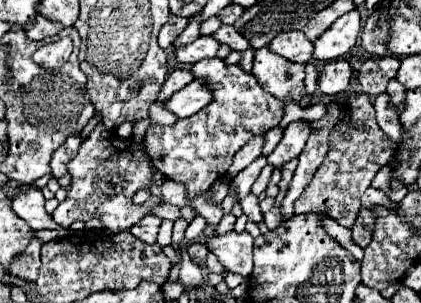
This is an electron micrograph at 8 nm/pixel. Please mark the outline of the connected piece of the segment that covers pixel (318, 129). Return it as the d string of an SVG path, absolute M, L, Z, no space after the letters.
M327 104L329 112L325 118L311 122L313 132L299 156L299 166L293 174L293 180L289 184L289 190L281 202L281 216L283 220L293 216L293 204L295 200L303 194L303 190L307 188L307 184L313 180L313 174L317 172L317 168L321 166L321 162L325 160L327 152L329 152L329 136L333 132L333 128L341 122L341 116L345 116L343 108L339 104Z

